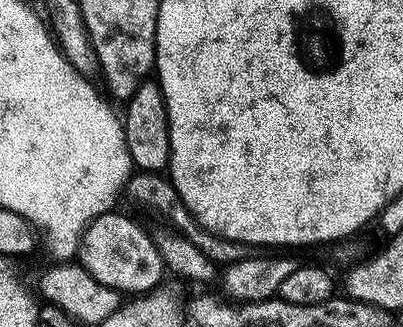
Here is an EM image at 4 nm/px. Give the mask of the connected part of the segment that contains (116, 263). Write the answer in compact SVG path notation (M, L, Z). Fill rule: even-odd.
M120 211L104 213L95 217L84 229L78 246L78 263L100 284L115 289L121 295L143 295L161 284L160 276L166 273L164 260L156 248L155 240L134 221L123 217Z

